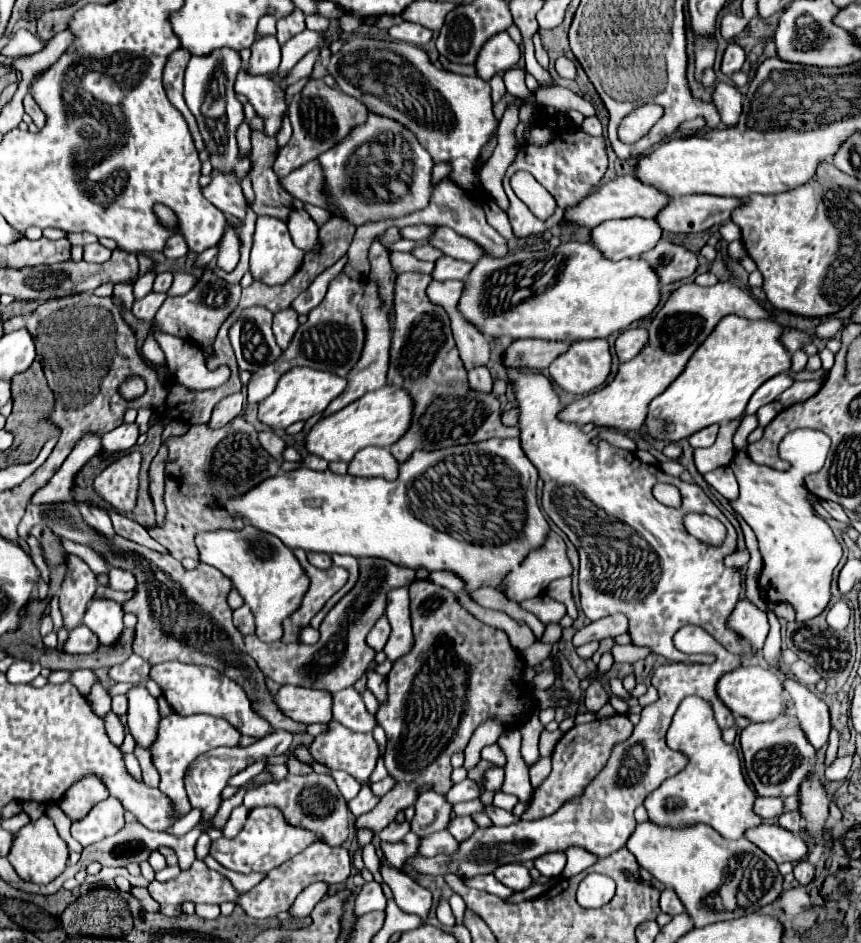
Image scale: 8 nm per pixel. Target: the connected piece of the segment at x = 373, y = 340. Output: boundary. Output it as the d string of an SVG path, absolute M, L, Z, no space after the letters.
M368 280L366 286L364 286L364 296L360 300L356 300L362 308L362 320L366 324L366 346L362 350L362 356L358 360L358 364L350 370L350 374L346 376L348 380L348 386L346 390L330 402L330 406L324 410L324 416L330 416L338 410L342 410L344 406L356 402L358 398L362 398L366 392L372 392L376 388L382 388L386 384L386 372L388 372L388 348L390 348L390 320L388 320L388 314L380 308L382 302L380 302L380 296L378 296L378 286L376 282Z

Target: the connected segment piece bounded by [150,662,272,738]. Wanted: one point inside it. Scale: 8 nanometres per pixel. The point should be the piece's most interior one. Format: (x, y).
(189, 689)

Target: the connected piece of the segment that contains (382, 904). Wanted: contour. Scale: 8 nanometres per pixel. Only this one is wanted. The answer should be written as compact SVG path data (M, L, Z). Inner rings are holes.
M376 880L366 882L356 898L356 914L362 916L374 910L384 910L384 908L386 908L386 896L382 892L382 884Z

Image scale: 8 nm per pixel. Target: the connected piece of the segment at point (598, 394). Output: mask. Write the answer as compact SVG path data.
M694 282L680 286L678 290L672 292L670 300L660 308L660 312L652 320L648 346L634 360L624 362L616 378L608 386L566 406L560 414L562 420L578 422L580 426L592 422L596 426L616 428L622 432L640 430L646 422L650 402L656 396L660 396L682 374L690 356L710 336L716 324L728 314L758 320L772 318L772 312L768 312L764 306L760 306L758 300L754 300L746 290L732 282L718 282L716 286L710 288L702 288Z

